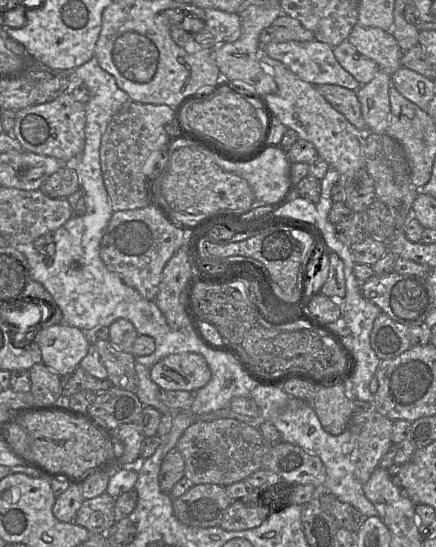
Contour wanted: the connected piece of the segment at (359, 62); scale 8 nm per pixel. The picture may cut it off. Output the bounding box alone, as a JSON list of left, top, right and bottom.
[333,40,380,85]

